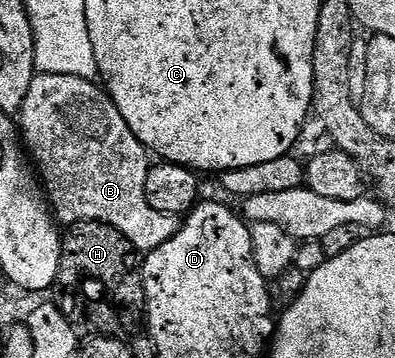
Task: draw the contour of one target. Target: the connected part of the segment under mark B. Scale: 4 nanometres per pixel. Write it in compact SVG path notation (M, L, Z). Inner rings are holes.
M34 74L31 89L27 89L27 97L19 112L19 135L43 184L47 202L58 224L106 223L108 227L119 229L119 233L123 233L123 237L131 241L134 252L137 253L159 249L163 241L171 241L171 237L175 237L177 230L183 226L178 216L151 209L147 201L150 152L146 151L139 137L131 133L131 125L123 121L123 113L119 113L108 91L94 80L66 75Z

